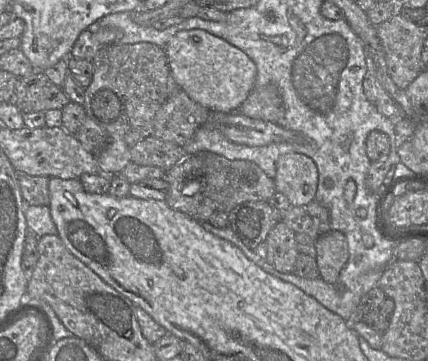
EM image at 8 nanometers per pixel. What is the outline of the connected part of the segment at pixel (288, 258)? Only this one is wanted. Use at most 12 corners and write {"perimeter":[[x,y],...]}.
{"perimeter":[[283,221],[266,239],[266,261],[293,273],[296,233]]}

